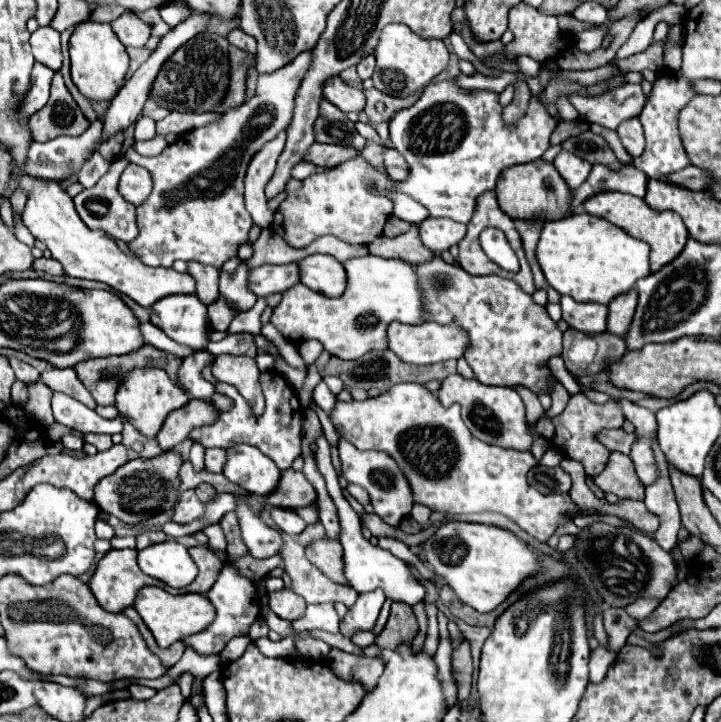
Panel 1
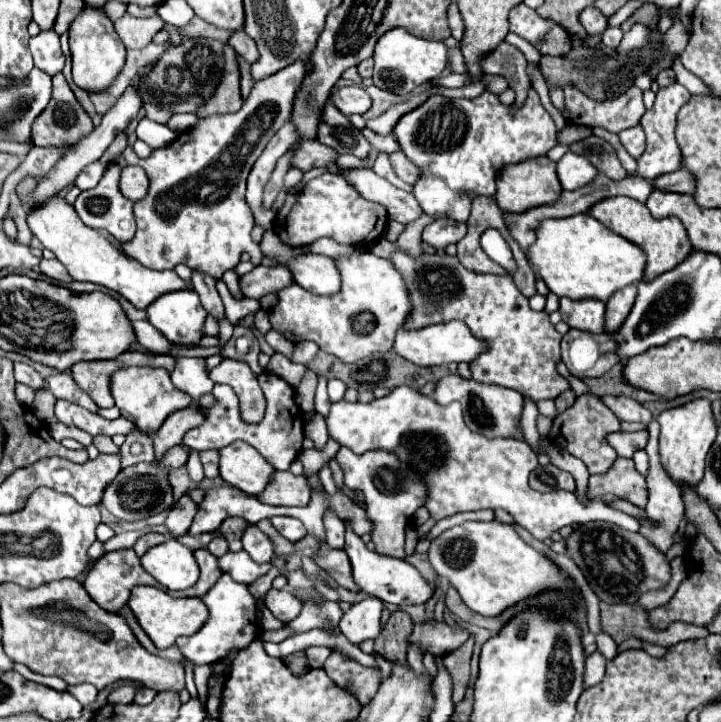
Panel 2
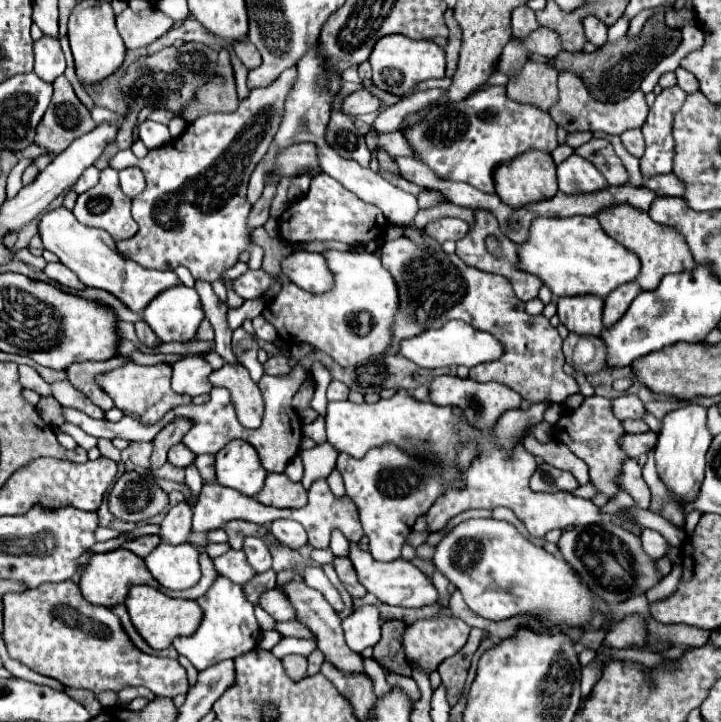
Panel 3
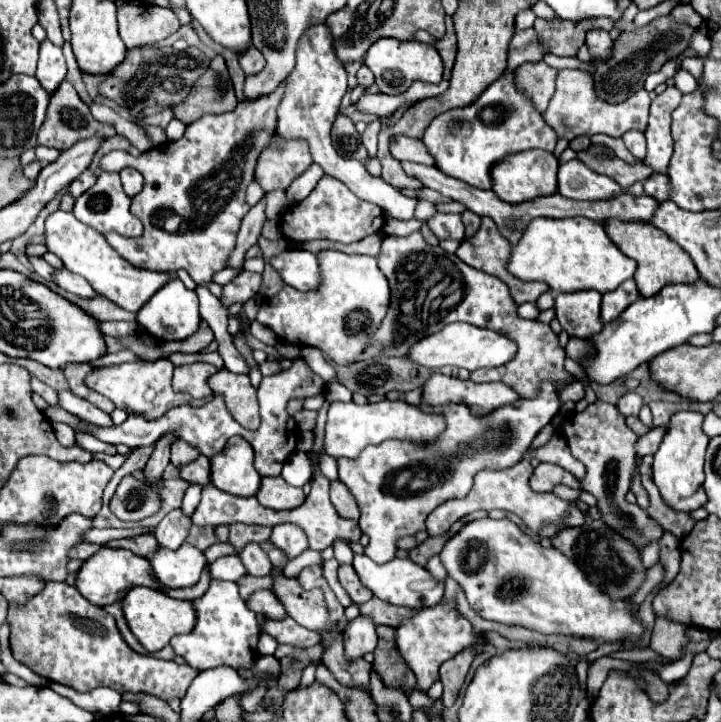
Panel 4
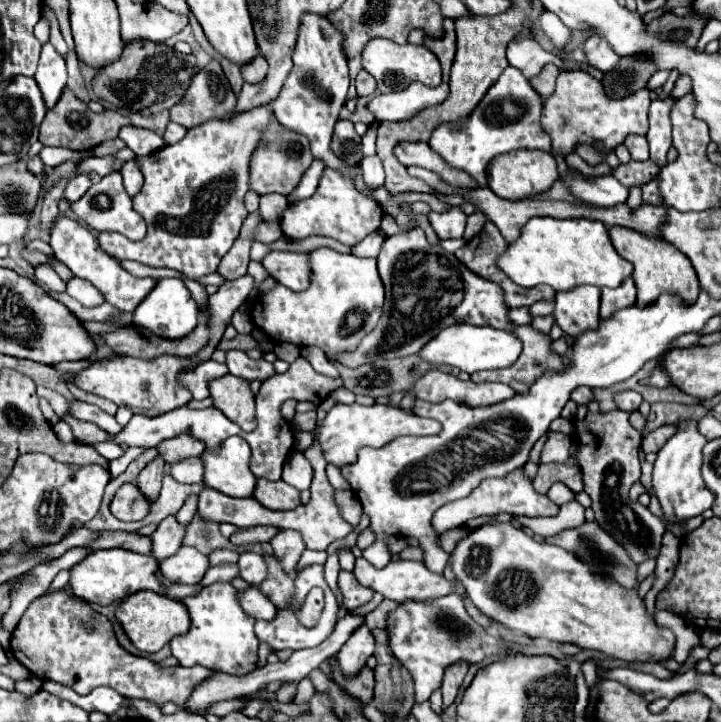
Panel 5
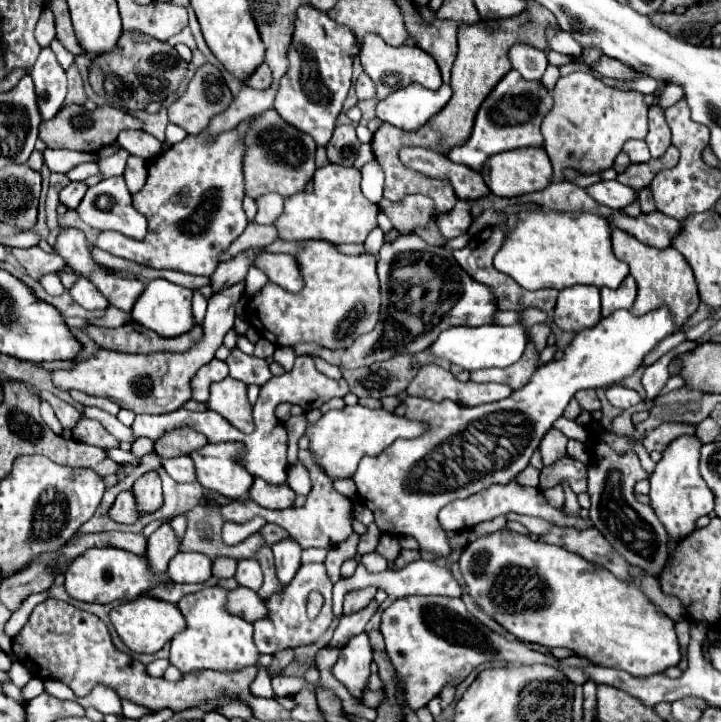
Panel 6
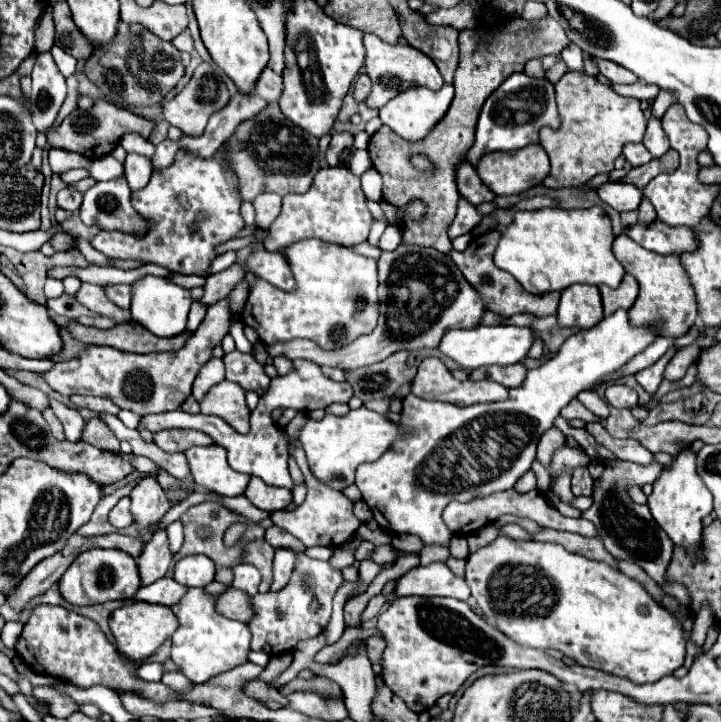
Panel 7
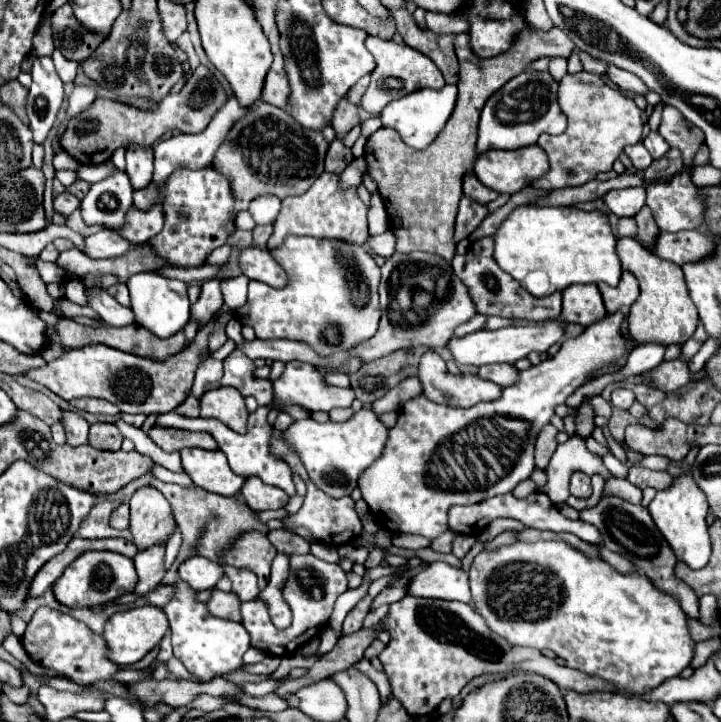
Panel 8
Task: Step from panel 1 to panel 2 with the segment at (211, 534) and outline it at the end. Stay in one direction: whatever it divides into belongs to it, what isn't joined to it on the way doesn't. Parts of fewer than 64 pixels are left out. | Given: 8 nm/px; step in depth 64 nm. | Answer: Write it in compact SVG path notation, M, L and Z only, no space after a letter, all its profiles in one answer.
M216 534L210 541L207 549L212 552L216 557L221 557L228 552L228 544L226 544L226 538L223 535Z

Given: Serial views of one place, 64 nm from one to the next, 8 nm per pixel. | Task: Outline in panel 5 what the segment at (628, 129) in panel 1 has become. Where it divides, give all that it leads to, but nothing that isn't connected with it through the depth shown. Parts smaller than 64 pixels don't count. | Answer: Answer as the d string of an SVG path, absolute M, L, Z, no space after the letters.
M626 136L624 144L632 160L648 160L648 142L644 136Z

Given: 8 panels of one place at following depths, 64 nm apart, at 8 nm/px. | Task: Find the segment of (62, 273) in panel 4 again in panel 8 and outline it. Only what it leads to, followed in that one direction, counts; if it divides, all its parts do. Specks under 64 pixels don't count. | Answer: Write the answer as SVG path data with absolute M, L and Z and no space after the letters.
M88 288L86 300L88 300L88 306L110 326L128 326L134 322L132 310L120 306L106 290Z

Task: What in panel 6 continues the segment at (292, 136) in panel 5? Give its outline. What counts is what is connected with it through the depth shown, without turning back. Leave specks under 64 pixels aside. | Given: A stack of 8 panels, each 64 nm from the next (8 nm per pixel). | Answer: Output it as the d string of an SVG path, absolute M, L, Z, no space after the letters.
M274 108L266 110L246 136L246 156L244 156L244 178L246 178L246 194L252 198L260 198L268 192L278 192L284 198L302 192L304 184L312 178L316 166L314 166L314 154L316 144L314 140L286 124Z

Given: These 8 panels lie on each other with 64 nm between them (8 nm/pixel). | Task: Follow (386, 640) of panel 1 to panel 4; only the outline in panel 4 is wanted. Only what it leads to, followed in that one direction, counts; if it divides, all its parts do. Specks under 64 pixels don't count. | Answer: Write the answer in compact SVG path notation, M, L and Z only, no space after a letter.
M378 626L378 646L374 650L374 668L382 676L386 686L396 688L414 688L416 676L404 664L404 658L400 656L396 648L396 628L394 626Z

